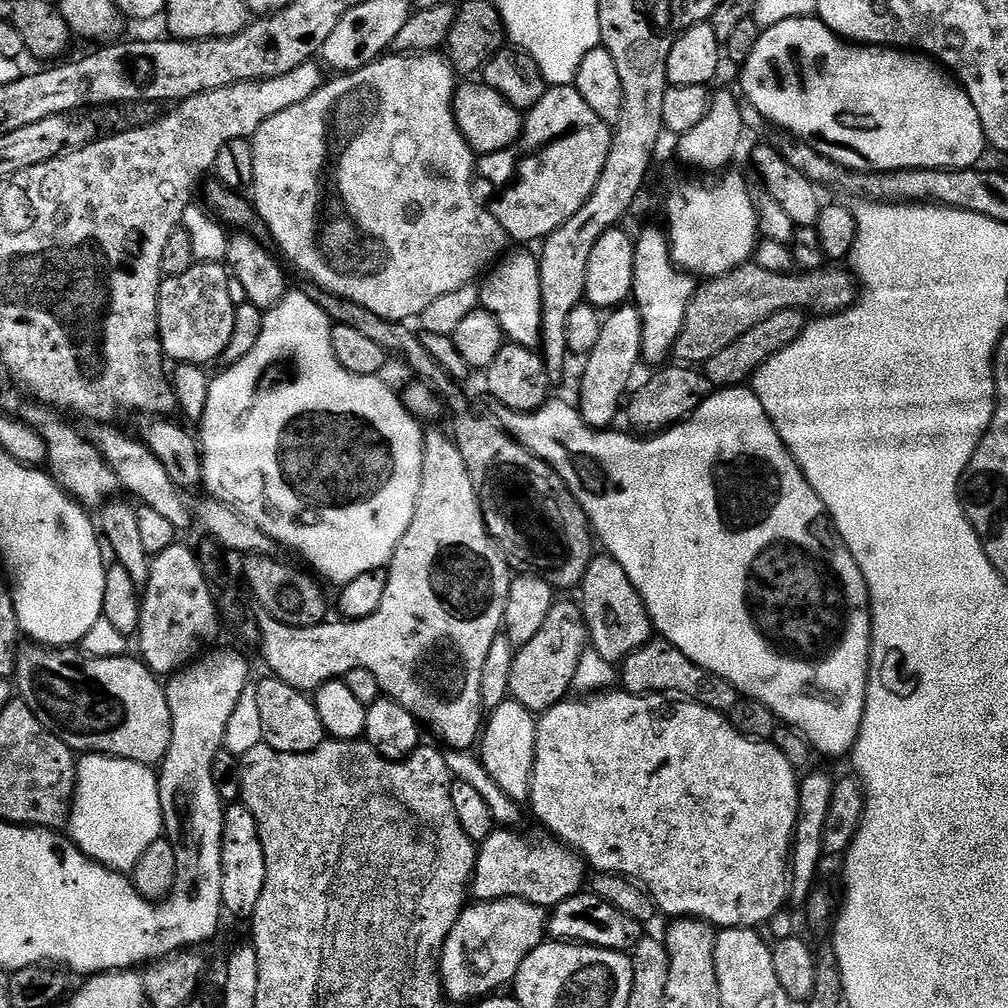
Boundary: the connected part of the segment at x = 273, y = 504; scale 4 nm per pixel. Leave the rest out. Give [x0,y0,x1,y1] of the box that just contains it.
[198,290,424,586]

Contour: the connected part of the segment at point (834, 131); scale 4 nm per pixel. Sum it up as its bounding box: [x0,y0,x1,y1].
[739,16,986,172]

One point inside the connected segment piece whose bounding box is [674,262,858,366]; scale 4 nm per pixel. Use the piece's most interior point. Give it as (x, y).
(722, 309)

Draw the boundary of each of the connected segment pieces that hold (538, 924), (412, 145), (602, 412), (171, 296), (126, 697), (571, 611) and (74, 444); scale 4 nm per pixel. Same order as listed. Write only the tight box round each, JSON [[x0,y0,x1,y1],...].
[[438,898,548,1002],[250,51,510,322],[578,304,643,429],[157,262,237,366],[14,642,170,766],[509,600,589,714],[42,420,121,510]]

